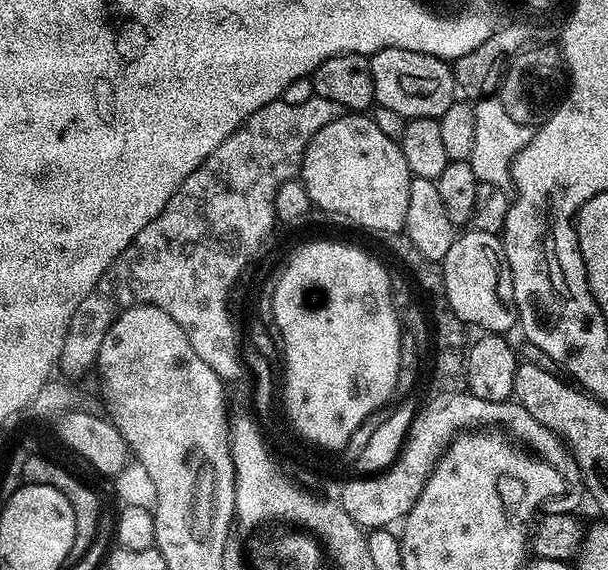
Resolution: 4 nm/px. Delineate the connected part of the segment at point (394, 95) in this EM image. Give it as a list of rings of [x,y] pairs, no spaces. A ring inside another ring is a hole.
[[[386,48],[371,55],[370,72],[374,76],[375,105],[390,108],[406,120],[410,118],[435,118],[438,120],[446,112],[446,108],[450,108],[450,104],[457,101],[458,98],[452,66],[443,58],[435,58],[422,52],[410,52],[406,48]]]

